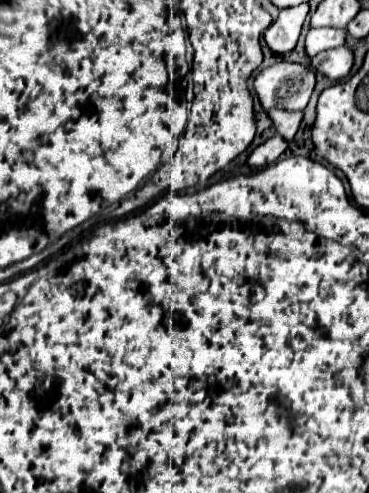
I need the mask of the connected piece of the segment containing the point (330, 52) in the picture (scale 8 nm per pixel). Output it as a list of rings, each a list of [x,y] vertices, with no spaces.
[[[345,45],[337,47],[337,49],[327,49],[327,51],[321,51],[319,55],[315,55],[311,59],[311,65],[313,65],[313,69],[317,69],[325,77],[329,77],[331,81],[339,81],[345,75],[349,75],[349,71],[353,67],[353,51]]]

